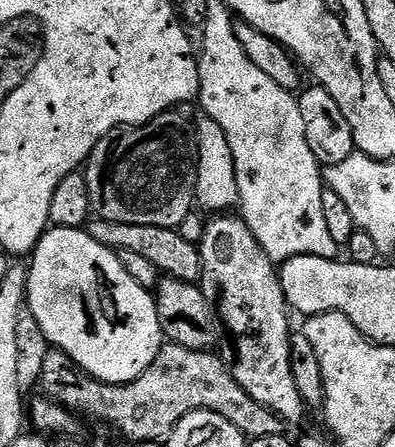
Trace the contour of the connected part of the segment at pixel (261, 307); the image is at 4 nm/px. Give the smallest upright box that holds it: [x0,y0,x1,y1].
[199,213,307,424]

